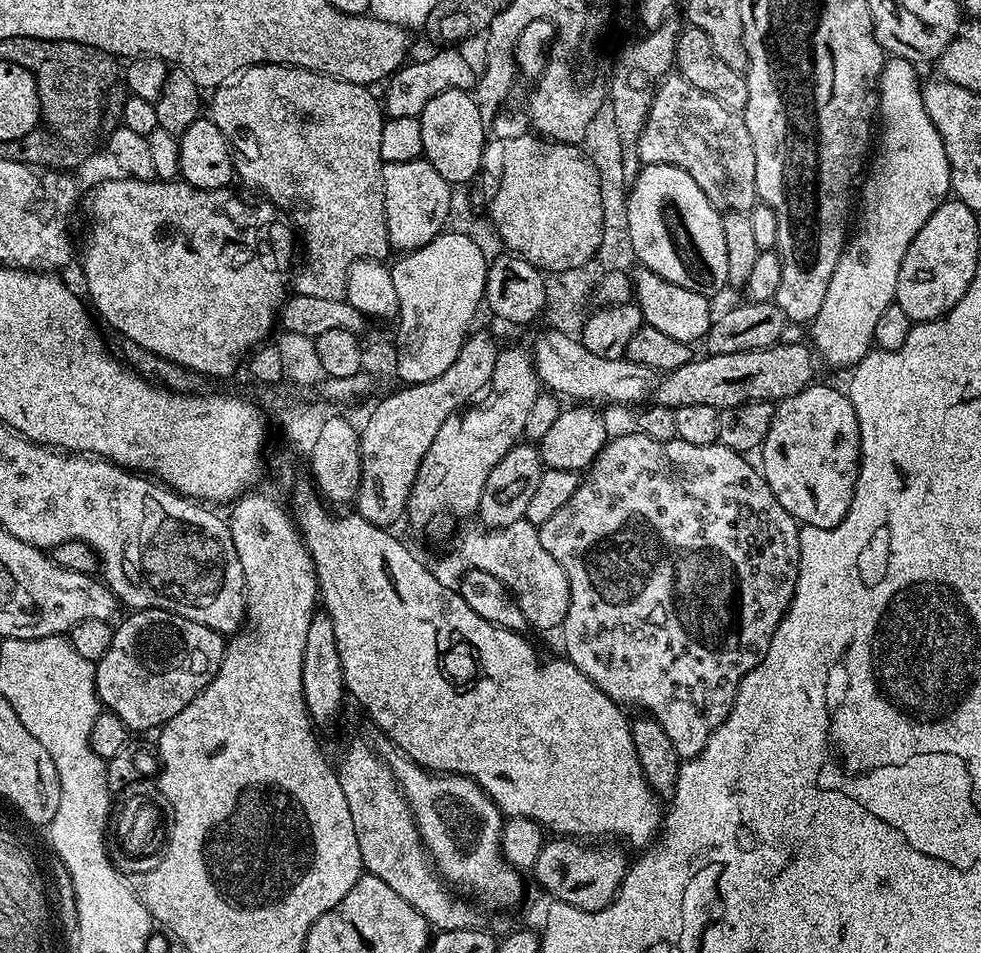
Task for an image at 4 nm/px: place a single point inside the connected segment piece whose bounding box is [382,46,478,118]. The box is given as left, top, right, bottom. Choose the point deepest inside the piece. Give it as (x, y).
(413, 85)

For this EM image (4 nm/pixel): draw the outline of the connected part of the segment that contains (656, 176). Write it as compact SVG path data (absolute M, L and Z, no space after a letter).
M645 164L627 193L628 224L634 254L643 267L674 286L686 286L712 298L728 284L722 213L702 194L686 170L669 164Z

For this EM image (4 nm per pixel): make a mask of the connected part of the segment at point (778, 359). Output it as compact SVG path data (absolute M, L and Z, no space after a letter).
M781 342L772 345L770 348L759 348L749 352L718 354L717 356L708 354L705 355L705 360L694 358L690 362L686 362L686 366L678 366L678 370L667 373L657 383L654 389L655 399L668 408L678 409L682 406L702 406L705 404L706 406L714 406L717 410L737 408L755 400L770 400L773 402L785 400L794 394L798 394L802 389L813 383L815 376L812 375L816 372L818 360L813 349L807 343L804 344Z

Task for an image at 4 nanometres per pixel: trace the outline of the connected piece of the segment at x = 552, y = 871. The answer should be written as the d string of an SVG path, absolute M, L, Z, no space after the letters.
M576 838L549 839L538 854L534 875L552 900L561 900L578 910L597 912L610 906L620 891L620 883L630 867L630 856L620 848L611 848L608 842L588 842L585 848L580 844L583 843Z

